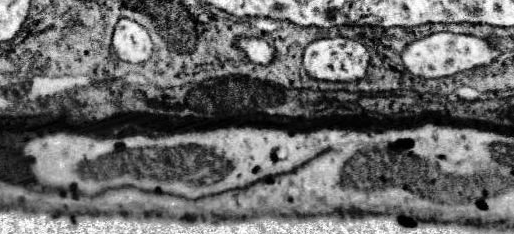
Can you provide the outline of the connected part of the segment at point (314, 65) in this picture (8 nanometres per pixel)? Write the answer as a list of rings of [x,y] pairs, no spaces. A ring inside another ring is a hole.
[[[323,38],[305,48],[303,68],[315,80],[351,82],[366,76],[371,54],[351,38]]]

